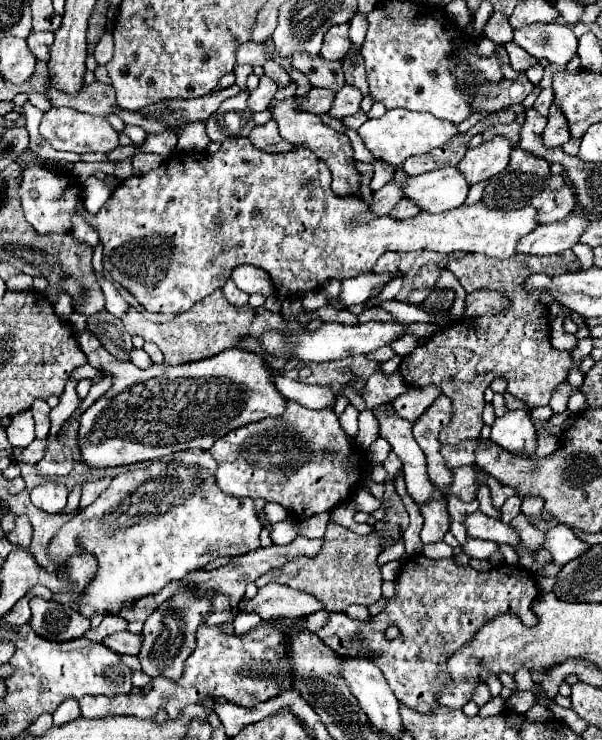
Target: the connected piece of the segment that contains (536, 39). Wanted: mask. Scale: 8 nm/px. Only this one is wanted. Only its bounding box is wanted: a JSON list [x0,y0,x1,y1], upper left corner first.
[514,24,578,66]

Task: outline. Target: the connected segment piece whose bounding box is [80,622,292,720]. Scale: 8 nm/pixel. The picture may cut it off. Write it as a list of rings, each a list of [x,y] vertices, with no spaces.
[[[262,622],[246,632],[242,638],[238,636],[224,636],[216,626],[202,624],[198,628],[198,644],[196,650],[188,656],[184,664],[182,678],[172,682],[164,676],[152,680],[152,688],[146,696],[128,694],[128,696],[84,696],[80,700],[82,716],[104,718],[104,716],[136,716],[140,720],[152,720],[160,708],[166,710],[168,718],[176,720],[182,716],[182,710],[190,704],[202,704],[206,700],[224,698],[236,706],[252,708],[258,702],[270,700],[272,696],[282,694],[284,690],[292,688],[292,680],[288,684],[288,676],[292,678],[290,666],[284,662],[284,646],[282,634],[270,622]]]

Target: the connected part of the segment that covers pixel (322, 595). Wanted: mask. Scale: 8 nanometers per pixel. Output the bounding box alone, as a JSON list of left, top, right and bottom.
[256,520,386,612]

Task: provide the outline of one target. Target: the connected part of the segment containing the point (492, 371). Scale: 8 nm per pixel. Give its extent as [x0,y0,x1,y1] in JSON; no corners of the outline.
[400,254,570,444]

